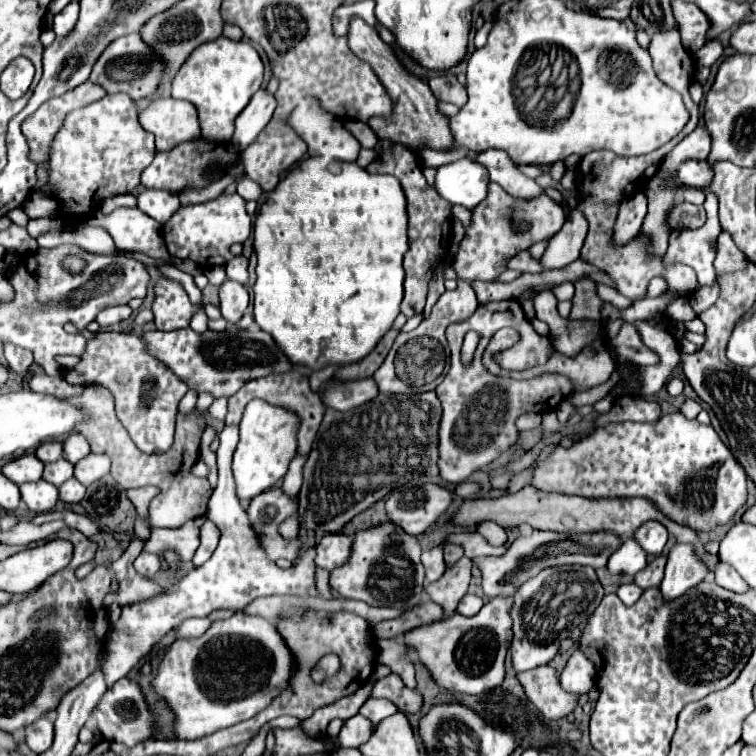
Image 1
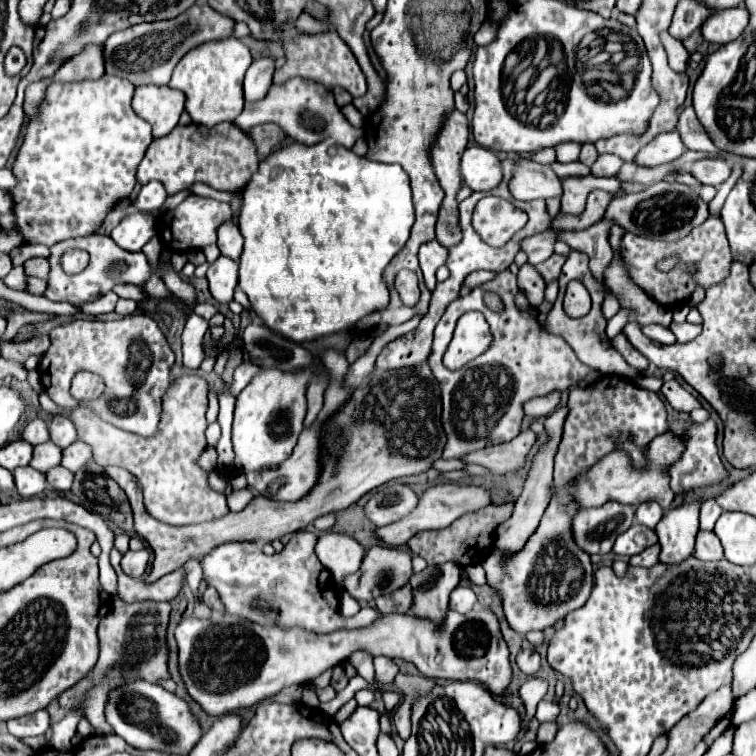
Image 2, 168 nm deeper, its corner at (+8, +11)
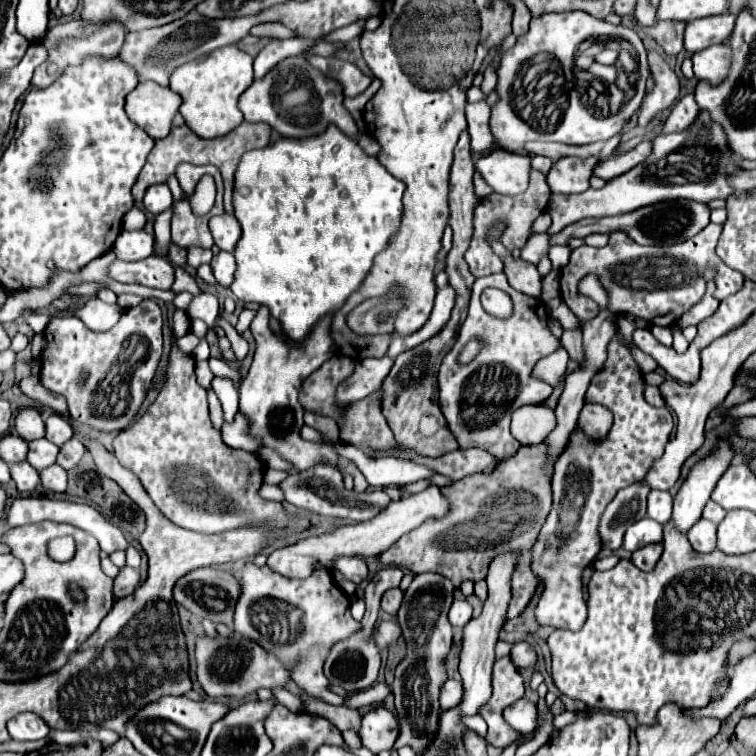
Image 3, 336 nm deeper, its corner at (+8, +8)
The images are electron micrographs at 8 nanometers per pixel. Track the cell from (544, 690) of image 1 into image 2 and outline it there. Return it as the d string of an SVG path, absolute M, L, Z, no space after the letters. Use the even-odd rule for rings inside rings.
M524 648L524 650L516 656L516 664L518 664L518 668L520 668L524 674L534 676L534 674L538 672L538 668L540 668L540 654L538 654L536 650L532 650L532 648Z

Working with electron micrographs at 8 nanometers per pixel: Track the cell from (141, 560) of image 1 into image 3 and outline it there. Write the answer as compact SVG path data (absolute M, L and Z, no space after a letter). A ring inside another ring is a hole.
M122 567L118 577L114 579L114 597L124 597L130 595L140 583L140 573L134 567Z

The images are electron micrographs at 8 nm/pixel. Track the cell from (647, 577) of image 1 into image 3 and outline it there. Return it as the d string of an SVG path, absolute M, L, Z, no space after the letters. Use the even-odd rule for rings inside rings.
M658 543L658 545L646 545L640 551L632 553L632 563L638 569L642 569L642 571L652 571L654 565L656 565L656 561L660 559L660 555L662 555L662 543Z

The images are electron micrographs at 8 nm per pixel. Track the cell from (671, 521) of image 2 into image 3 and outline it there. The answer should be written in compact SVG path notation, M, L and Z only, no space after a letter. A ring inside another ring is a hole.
M720 441L718 449L710 457L694 465L674 497L674 511L670 523L676 531L688 533L688 529L702 517L702 511L710 501L718 479L728 469L732 457L734 451L730 449L730 445L726 441Z

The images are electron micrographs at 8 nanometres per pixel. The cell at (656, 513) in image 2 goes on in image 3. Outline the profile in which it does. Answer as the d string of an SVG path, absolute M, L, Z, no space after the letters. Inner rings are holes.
M650 491L648 495L648 517L658 523L668 523L672 515L672 495L668 491Z

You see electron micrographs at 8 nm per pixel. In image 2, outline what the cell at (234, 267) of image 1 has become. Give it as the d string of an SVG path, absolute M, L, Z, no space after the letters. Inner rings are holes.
M230 220L228 224L220 226L220 230L218 230L218 248L224 256L228 256L232 260L240 258L240 254L242 254L242 234L240 234L236 222Z

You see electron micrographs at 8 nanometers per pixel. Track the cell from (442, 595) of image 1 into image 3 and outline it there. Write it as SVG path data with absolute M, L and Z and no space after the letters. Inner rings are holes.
M438 573L416 575L406 589L402 607L398 611L408 655L396 669L396 679L392 683L392 695L400 717L400 735L394 747L400 749L408 743L416 755L420 753L420 747L428 745L432 731L436 731L436 715L440 711L438 689L448 679L442 663L452 647L452 625L448 621L448 609L454 601L454 589L454 583Z

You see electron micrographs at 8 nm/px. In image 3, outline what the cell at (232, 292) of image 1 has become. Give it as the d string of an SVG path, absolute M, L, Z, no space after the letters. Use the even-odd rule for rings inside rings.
M220 251L218 255L212 257L210 263L214 277L216 277L216 285L220 287L230 287L234 281L234 273L236 273L236 259L232 253L224 253Z

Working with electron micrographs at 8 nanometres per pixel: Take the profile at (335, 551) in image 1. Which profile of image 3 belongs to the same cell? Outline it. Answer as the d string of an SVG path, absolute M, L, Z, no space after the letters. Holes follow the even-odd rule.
M336 557L332 571L342 573L348 581L352 581L356 585L364 583L368 577L368 567L362 557Z

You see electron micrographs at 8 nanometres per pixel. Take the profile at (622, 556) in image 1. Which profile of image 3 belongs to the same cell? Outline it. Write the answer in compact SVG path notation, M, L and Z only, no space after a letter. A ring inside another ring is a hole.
M640 519L632 527L628 527L622 549L634 553L634 551L642 549L644 545L662 543L662 529L664 527L660 523L652 523L652 519Z

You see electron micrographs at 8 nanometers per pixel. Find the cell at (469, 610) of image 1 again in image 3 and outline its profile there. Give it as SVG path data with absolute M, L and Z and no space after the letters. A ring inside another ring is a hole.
M464 597L456 599L450 607L448 617L450 617L452 627L464 627L472 619L472 605L468 603L468 599L464 599Z

